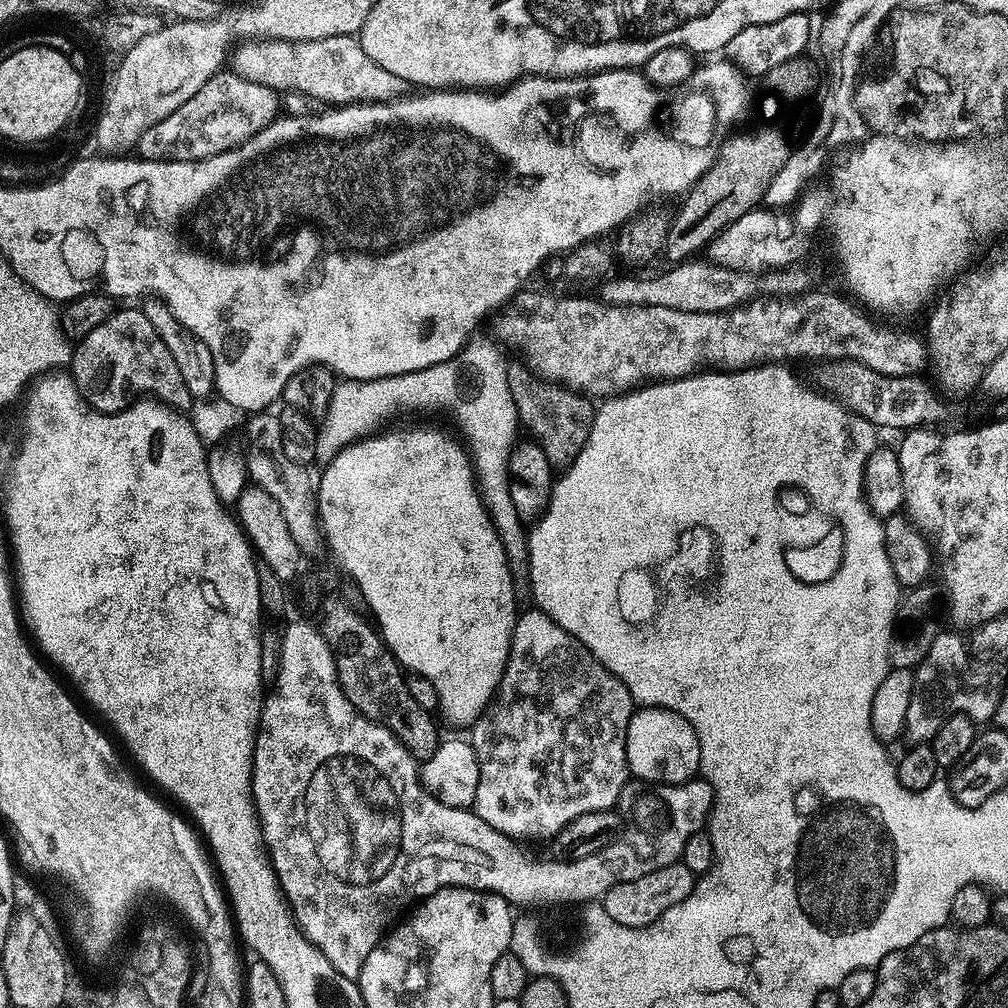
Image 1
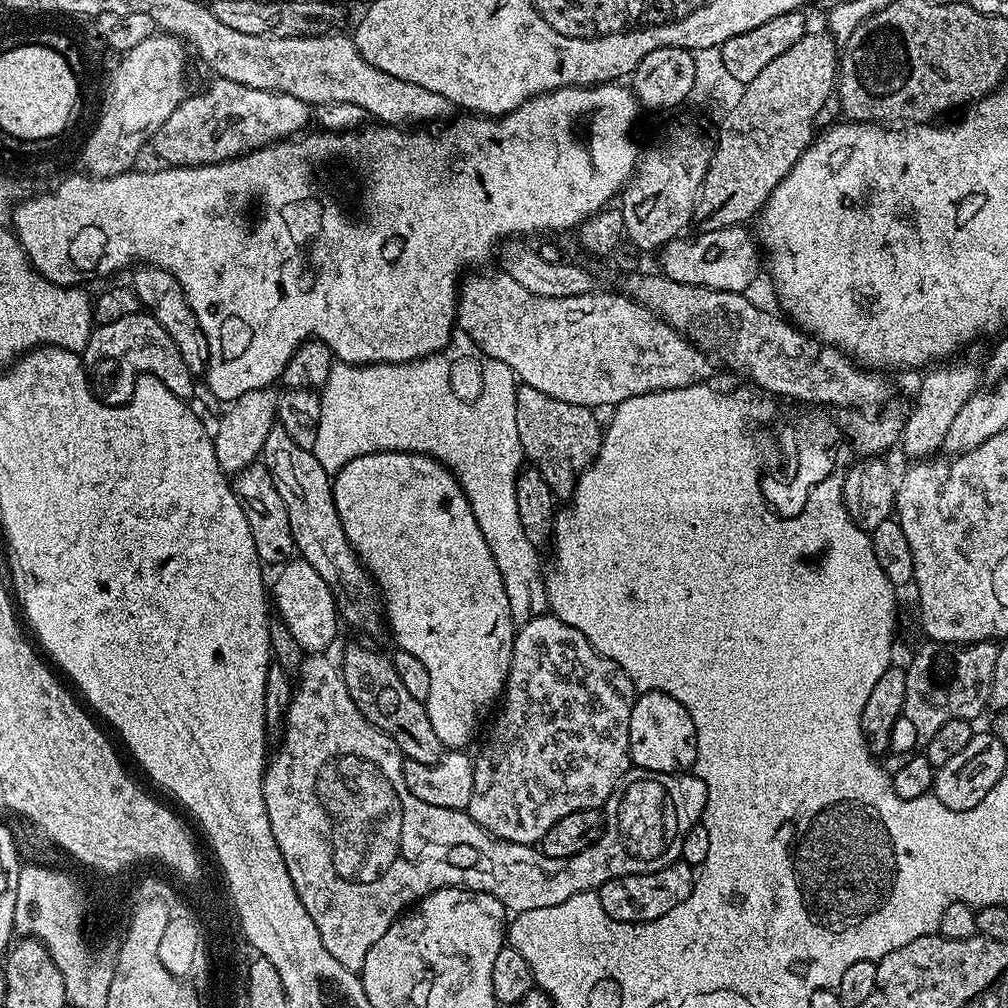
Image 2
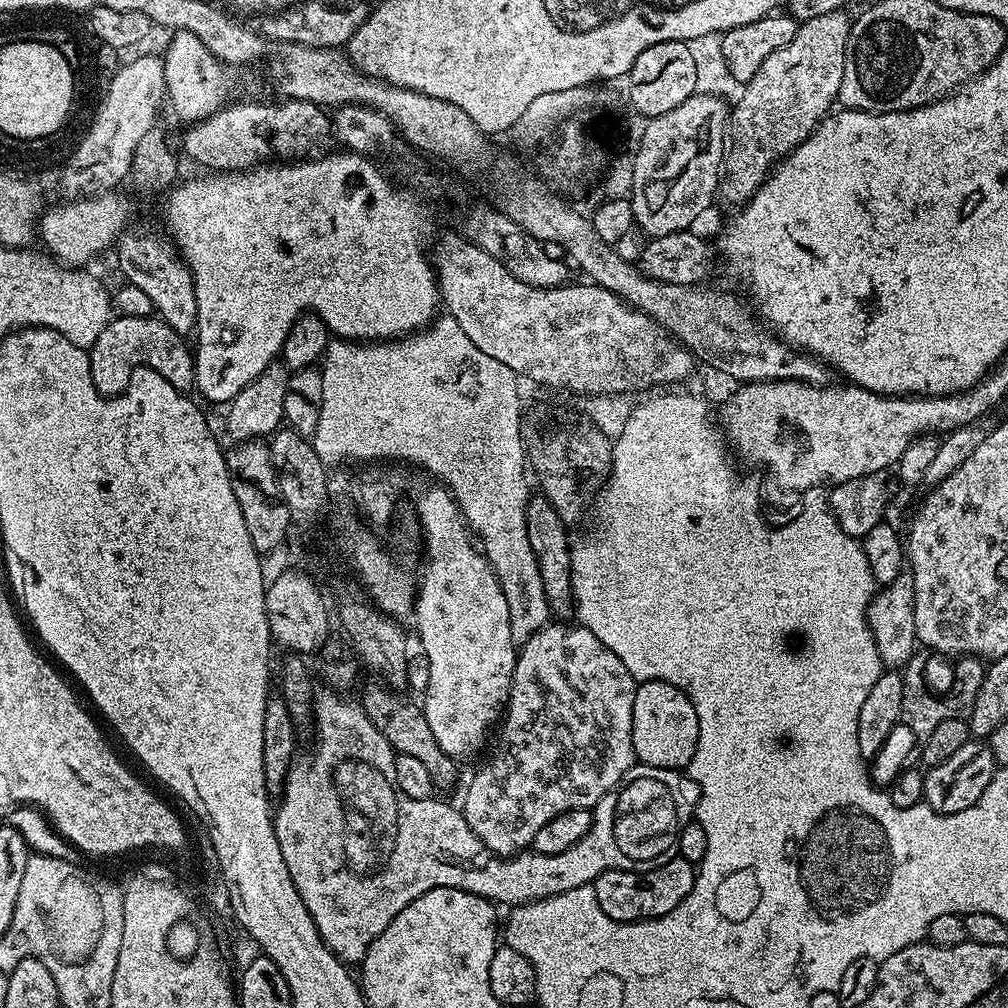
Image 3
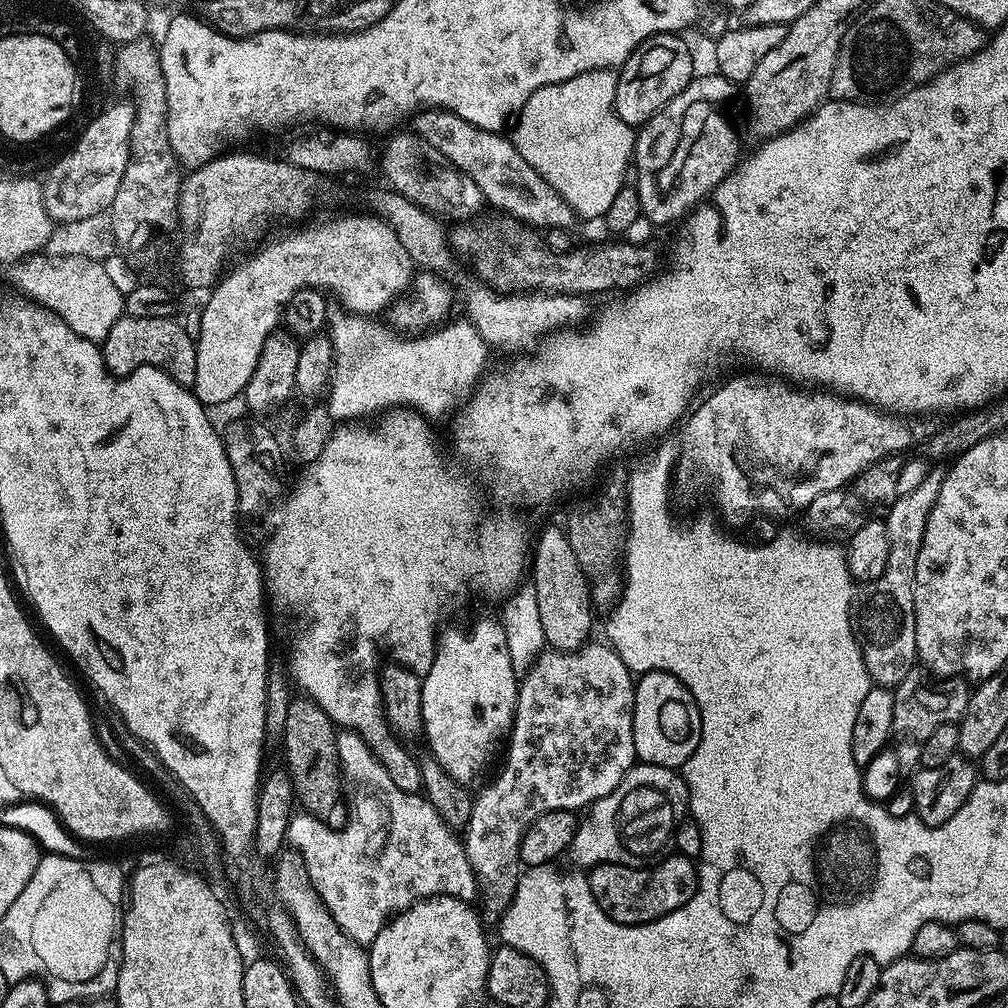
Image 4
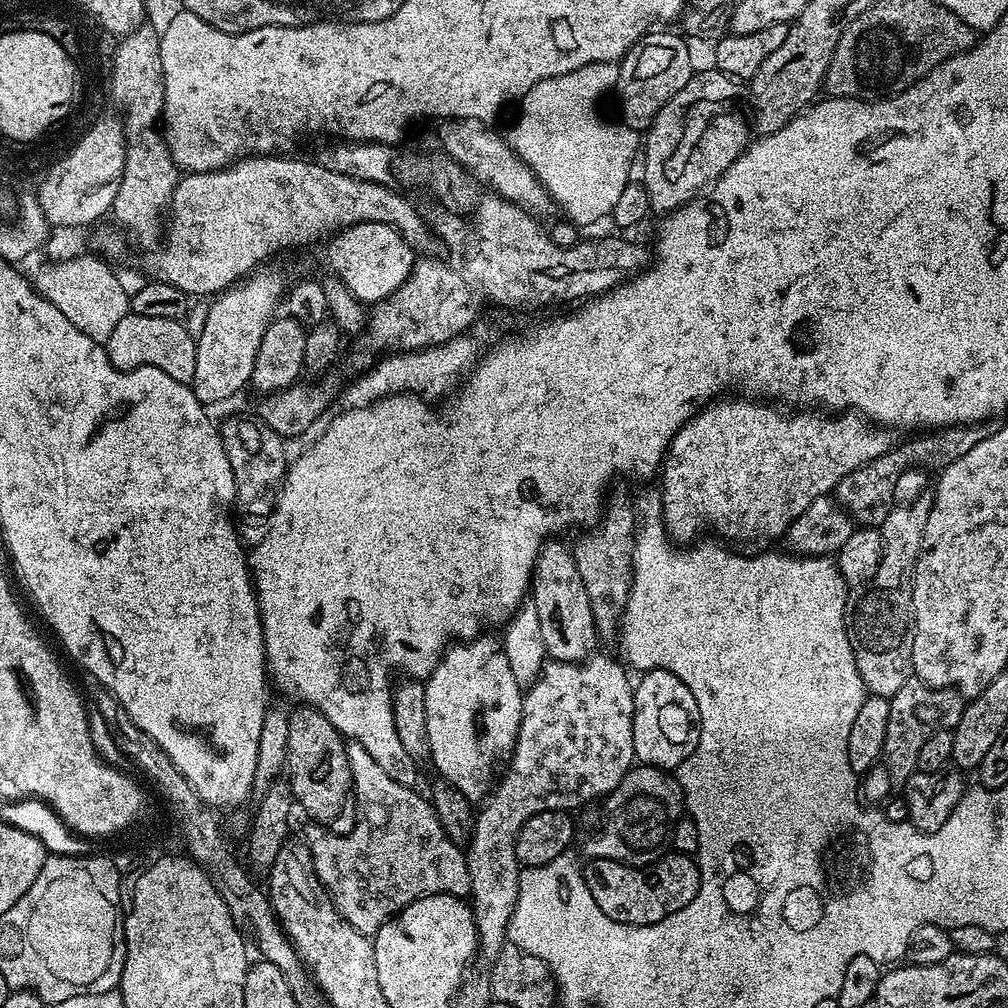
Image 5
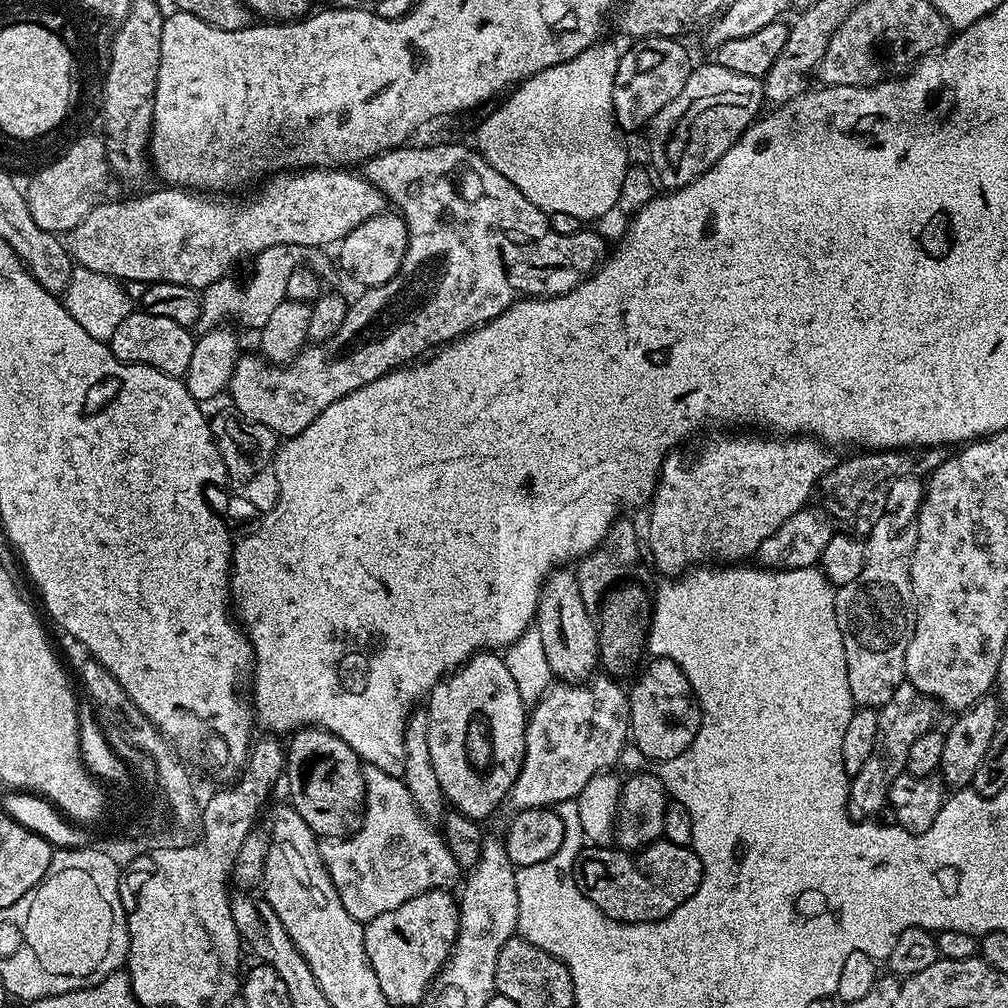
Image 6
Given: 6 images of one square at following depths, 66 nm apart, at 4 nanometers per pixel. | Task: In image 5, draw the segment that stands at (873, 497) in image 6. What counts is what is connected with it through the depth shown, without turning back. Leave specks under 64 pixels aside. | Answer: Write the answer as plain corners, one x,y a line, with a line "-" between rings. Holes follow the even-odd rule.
993,418
982,420
978,424
955,424
949,428
937,428
916,434
913,440
905,444
897,443
889,452
858,466
846,478
836,483
834,496
850,513
853,521
864,526
876,526
883,521
889,508
894,504
894,485
898,478
912,469
942,470
950,466
950,462
958,462
962,454
967,454
986,438
990,438
1000,428
1001,421

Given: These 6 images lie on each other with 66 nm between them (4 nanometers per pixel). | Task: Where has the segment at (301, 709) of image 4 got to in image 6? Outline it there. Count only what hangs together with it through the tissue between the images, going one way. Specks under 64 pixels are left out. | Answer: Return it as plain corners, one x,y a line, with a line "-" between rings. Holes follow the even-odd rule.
319,726
302,728
289,737
285,749
285,785
288,784
289,803
313,833
321,839
344,839
360,828
365,802
363,763
353,748
333,732

